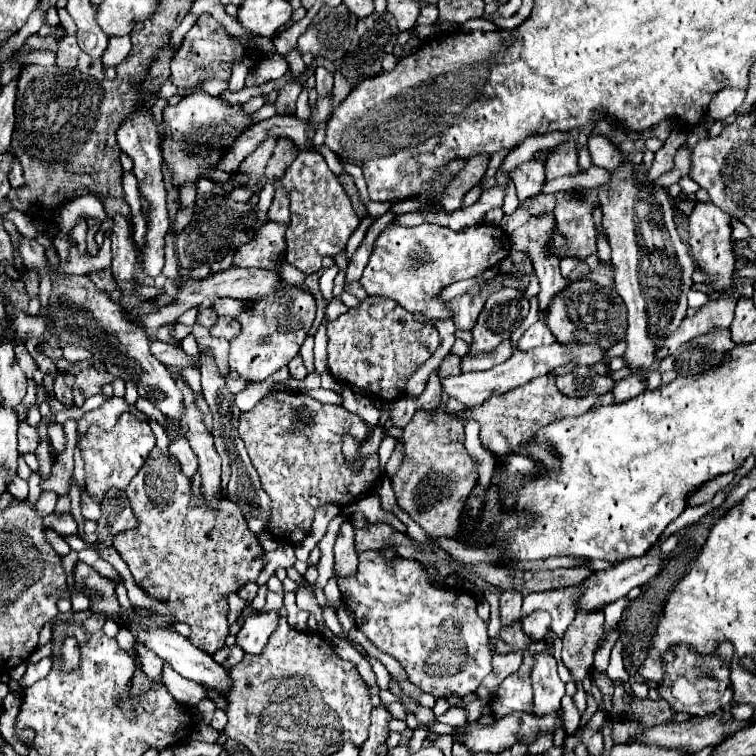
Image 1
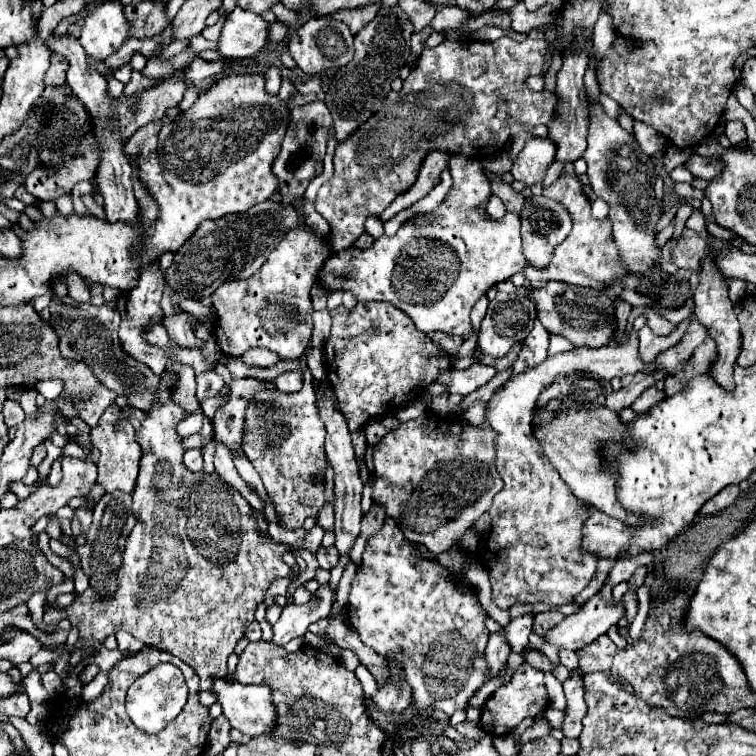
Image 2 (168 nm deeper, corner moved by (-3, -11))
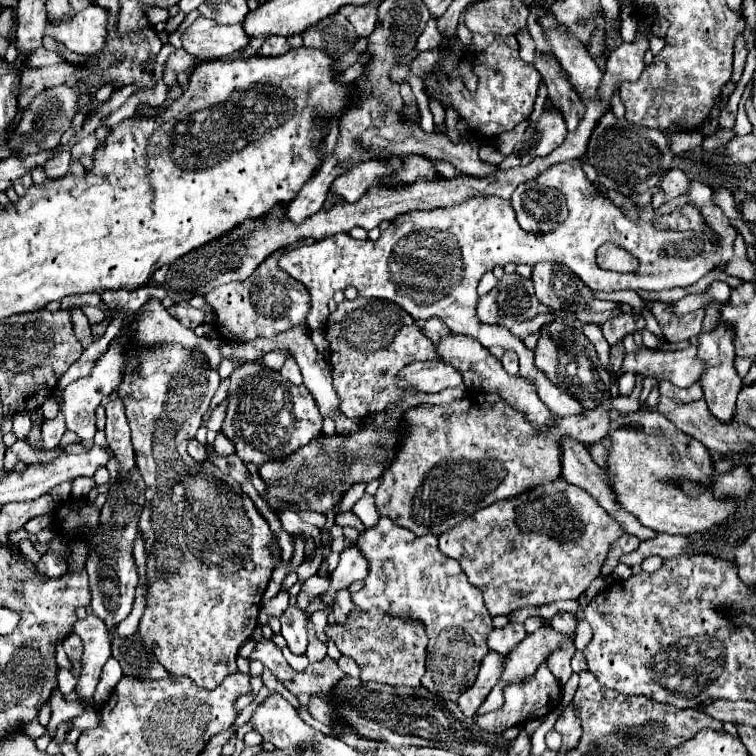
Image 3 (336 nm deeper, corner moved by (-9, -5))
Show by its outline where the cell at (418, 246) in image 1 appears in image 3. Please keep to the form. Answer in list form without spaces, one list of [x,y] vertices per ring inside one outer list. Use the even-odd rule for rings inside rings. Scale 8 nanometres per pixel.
[[[579,159],[557,163],[535,180],[545,187],[557,187],[567,201],[567,219],[547,233],[527,233],[515,221],[511,203],[499,197],[473,197],[463,205],[449,209],[431,211],[409,211],[391,221],[391,225],[381,231],[377,241],[357,241],[347,233],[335,233],[313,245],[295,247],[279,257],[279,267],[291,277],[301,281],[311,295],[311,309],[307,313],[307,327],[311,331],[323,329],[330,314],[328,303],[335,291],[345,287],[355,287],[361,297],[387,299],[403,307],[413,319],[439,317],[445,325],[459,335],[475,337],[487,349],[493,345],[505,351],[515,351],[519,355],[519,375],[531,379],[537,387],[539,399],[557,415],[581,415],[587,411],[579,401],[567,395],[563,389],[553,385],[537,367],[533,351],[523,345],[521,339],[513,337],[505,325],[485,325],[475,313],[477,285],[483,273],[491,271],[495,265],[525,263],[535,265],[535,261],[563,261],[575,275],[591,289],[597,291],[661,291],[673,287],[689,287],[697,283],[709,271],[723,267],[733,257],[735,229],[723,215],[721,207],[713,201],[713,189],[709,183],[691,179],[687,193],[663,203],[659,209],[647,205],[639,207],[639,219],[629,221],[623,207],[617,207],[609,197],[601,195],[593,183],[585,177]],[[679,203],[699,205],[705,213],[707,225],[719,233],[719,245],[707,243],[703,233],[695,231],[661,231],[655,229],[651,219],[663,213],[671,213]],[[603,243],[615,243],[629,251],[637,261],[639,269],[635,273],[617,273],[601,269],[596,263],[597,247]]]

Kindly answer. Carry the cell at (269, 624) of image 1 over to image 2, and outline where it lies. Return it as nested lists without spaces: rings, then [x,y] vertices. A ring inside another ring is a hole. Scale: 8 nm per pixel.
[[[325,583],[315,593],[317,605],[305,603],[305,605],[293,605],[289,603],[279,621],[273,625],[273,643],[275,645],[287,645],[291,639],[305,635],[307,627],[319,619],[325,619],[331,611],[331,605],[335,601],[335,591]]]

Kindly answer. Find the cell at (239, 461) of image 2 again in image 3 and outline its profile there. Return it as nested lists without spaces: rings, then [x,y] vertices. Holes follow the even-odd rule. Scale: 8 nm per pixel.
[[[217,433],[217,439],[213,441],[213,451],[215,451],[217,455],[225,457],[225,455],[231,455],[233,449],[235,449],[235,447],[231,445],[231,441],[227,441],[227,437],[223,437],[223,433]]]

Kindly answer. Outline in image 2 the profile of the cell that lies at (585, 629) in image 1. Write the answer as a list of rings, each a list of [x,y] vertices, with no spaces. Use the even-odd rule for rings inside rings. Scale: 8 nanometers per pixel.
[[[577,667],[571,671],[569,679],[563,681],[567,709],[565,709],[565,723],[563,733],[565,737],[579,737],[581,735],[581,719],[585,717],[587,703],[585,703],[585,687],[583,687],[583,671]]]

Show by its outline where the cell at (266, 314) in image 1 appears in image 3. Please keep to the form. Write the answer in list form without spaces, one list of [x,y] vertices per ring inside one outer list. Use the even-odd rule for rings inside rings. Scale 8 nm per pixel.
[[[285,247],[271,253],[271,257],[267,257],[267,261],[263,261],[263,265],[259,265],[247,281],[235,285],[221,285],[219,289],[205,293],[203,299],[213,307],[215,329],[223,339],[243,343],[255,337],[273,337],[295,325],[307,325],[305,315],[311,307],[311,297],[307,297],[307,289],[303,289],[303,283],[295,281],[289,273],[279,269],[277,261],[279,255],[285,251],[289,249]]]

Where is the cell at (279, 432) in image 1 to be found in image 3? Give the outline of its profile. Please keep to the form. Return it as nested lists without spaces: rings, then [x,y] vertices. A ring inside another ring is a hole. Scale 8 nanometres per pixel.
[[[243,363],[229,375],[229,381],[227,415],[221,433],[235,443],[235,455],[241,461],[255,465],[277,461],[321,435],[323,417],[305,385],[295,387],[291,381],[283,379],[279,371],[261,363]]]

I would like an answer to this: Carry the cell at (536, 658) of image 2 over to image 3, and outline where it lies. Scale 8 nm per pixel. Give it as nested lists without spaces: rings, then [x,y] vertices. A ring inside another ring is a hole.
[[[569,641],[569,649],[555,649],[551,653],[551,657],[547,657],[547,661],[545,661],[561,685],[565,685],[573,673],[571,671],[571,657],[573,655],[575,655],[575,645],[573,645],[573,641]]]

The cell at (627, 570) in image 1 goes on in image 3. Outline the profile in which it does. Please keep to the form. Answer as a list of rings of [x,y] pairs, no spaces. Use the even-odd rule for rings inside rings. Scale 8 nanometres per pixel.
[[[541,627],[535,633],[527,635],[519,645],[515,645],[507,653],[503,661],[503,673],[501,673],[499,683],[507,687],[513,683],[531,679],[537,667],[557,649],[559,641],[565,641],[565,639],[573,639],[573,637],[561,635],[553,631],[551,627]]]

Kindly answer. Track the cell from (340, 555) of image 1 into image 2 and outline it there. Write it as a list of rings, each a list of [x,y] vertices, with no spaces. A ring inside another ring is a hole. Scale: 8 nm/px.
[[[321,381],[321,397],[323,401],[317,405],[321,411],[321,419],[325,419],[325,427],[327,427],[327,439],[325,439],[325,451],[327,451],[327,459],[335,471],[335,547],[339,551],[339,555],[347,555],[355,543],[355,539],[359,537],[359,523],[361,523],[361,489],[363,489],[363,481],[359,475],[359,465],[355,459],[355,451],[351,445],[351,437],[349,437],[349,429],[347,429],[347,421],[341,413],[335,413],[333,403],[325,397],[325,391],[329,389],[329,385],[325,381]]]

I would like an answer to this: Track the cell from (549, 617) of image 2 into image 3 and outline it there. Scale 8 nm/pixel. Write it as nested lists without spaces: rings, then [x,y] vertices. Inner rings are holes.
[[[557,613],[553,619],[551,619],[551,627],[559,633],[567,633],[567,635],[573,635],[575,629],[577,629],[577,617],[573,613]]]

